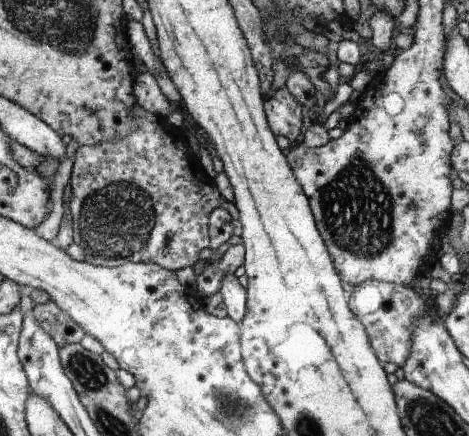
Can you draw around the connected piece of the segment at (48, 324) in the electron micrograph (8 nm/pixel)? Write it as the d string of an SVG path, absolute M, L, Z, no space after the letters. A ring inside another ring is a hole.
M52 300L43 305L36 305L33 315L59 347L79 343L84 338L82 327Z

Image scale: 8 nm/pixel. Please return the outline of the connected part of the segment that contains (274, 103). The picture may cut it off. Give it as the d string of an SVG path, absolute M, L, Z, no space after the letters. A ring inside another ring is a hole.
M286 86L276 90L270 96L267 107L267 120L276 136L282 135L290 141L299 141L302 137L302 105L292 96Z

